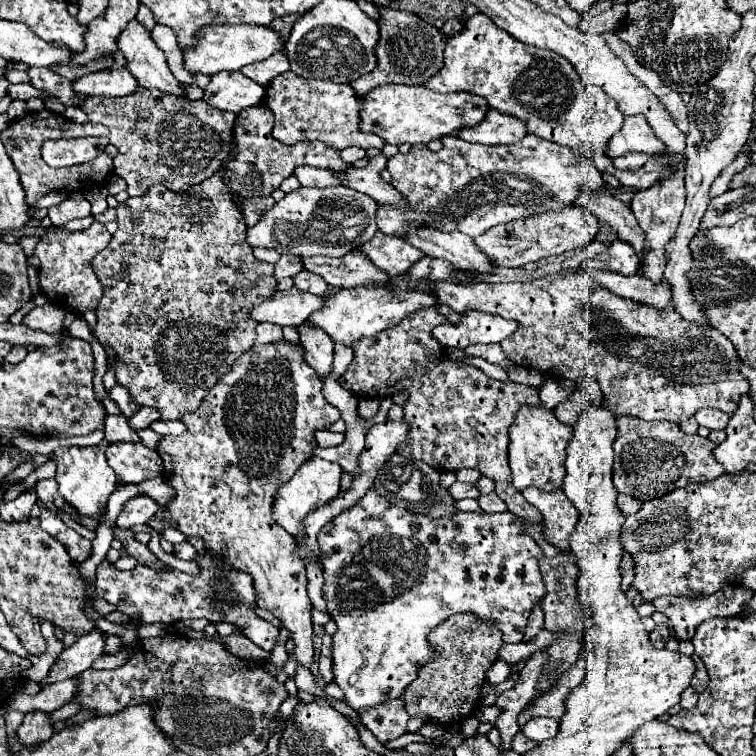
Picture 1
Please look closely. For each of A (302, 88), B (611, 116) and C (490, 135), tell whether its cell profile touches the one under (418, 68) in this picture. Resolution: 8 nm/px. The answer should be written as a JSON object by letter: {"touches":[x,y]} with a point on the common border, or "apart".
{"A":{"touches":[355,94]},"B":{"touches":[442,63]},"C":"apart"}

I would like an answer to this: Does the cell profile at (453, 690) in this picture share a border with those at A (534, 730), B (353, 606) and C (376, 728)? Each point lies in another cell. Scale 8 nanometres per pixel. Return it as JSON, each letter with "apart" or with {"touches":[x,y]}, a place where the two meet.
{"A":"apart","B":{"touches":[442,622]},"C":{"touches":[403,707]}}

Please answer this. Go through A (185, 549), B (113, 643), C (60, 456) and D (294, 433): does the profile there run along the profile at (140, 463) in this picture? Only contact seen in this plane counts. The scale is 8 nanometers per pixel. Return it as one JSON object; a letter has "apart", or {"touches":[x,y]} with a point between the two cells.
{"A":"apart","B":"apart","C":{"touches":[108,465]},"D":{"touches":[161,461]}}

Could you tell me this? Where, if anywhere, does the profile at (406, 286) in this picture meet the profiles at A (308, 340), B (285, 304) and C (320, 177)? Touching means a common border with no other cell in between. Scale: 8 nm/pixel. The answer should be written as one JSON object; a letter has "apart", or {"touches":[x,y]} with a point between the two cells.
{"A":{"touches":[322,330]},"B":{"touches":[318,309]},"C":"apart"}

